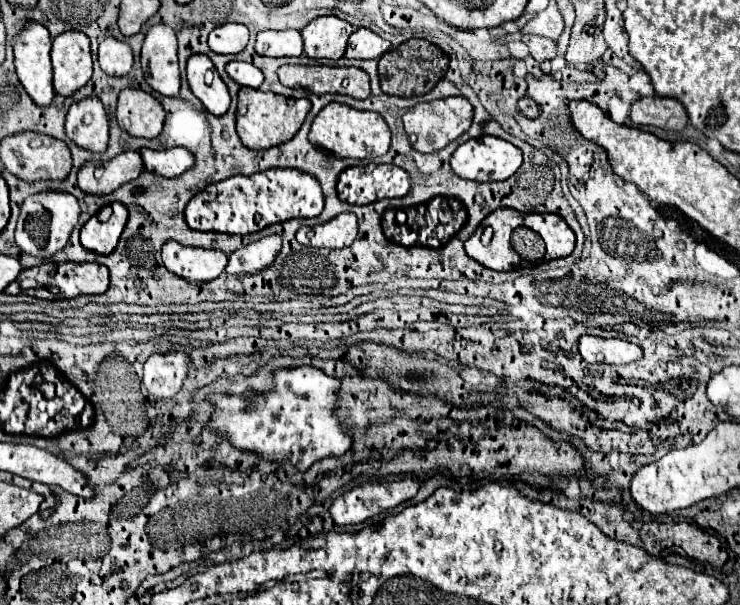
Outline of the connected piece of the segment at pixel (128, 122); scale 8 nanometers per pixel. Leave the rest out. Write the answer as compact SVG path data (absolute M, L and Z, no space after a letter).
M125 88L117 98L117 124L131 136L155 138L165 120L163 106L149 94L137 88Z

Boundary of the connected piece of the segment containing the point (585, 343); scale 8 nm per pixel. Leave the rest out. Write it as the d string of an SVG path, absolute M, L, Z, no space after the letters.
M581 336L579 352L589 362L605 362L605 364L629 364L643 356L643 350L627 340L619 338L597 338L597 336Z

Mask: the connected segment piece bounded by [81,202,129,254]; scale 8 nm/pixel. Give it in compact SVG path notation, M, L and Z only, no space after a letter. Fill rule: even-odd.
M113 202L113 216L107 222L97 220L95 216L87 220L87 224L81 228L81 244L87 250L109 254L117 246L117 240L127 224L127 216L127 208L121 202Z

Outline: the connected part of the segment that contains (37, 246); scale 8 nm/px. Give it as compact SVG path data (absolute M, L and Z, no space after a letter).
M59 190L31 194L21 204L15 228L15 242L23 252L49 260L57 250L61 250L67 244L69 234L77 224L77 218L79 218L79 202L73 194Z

